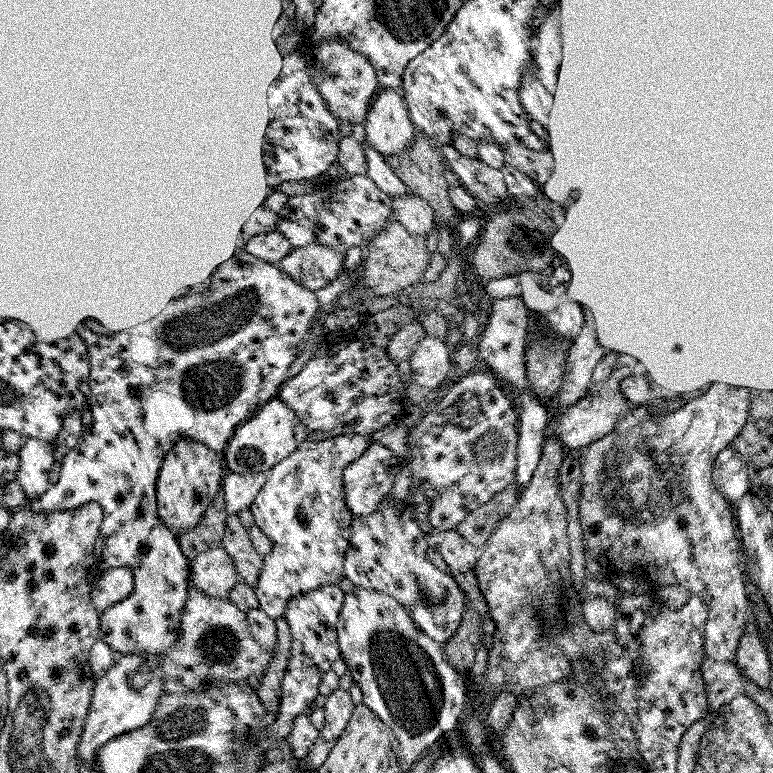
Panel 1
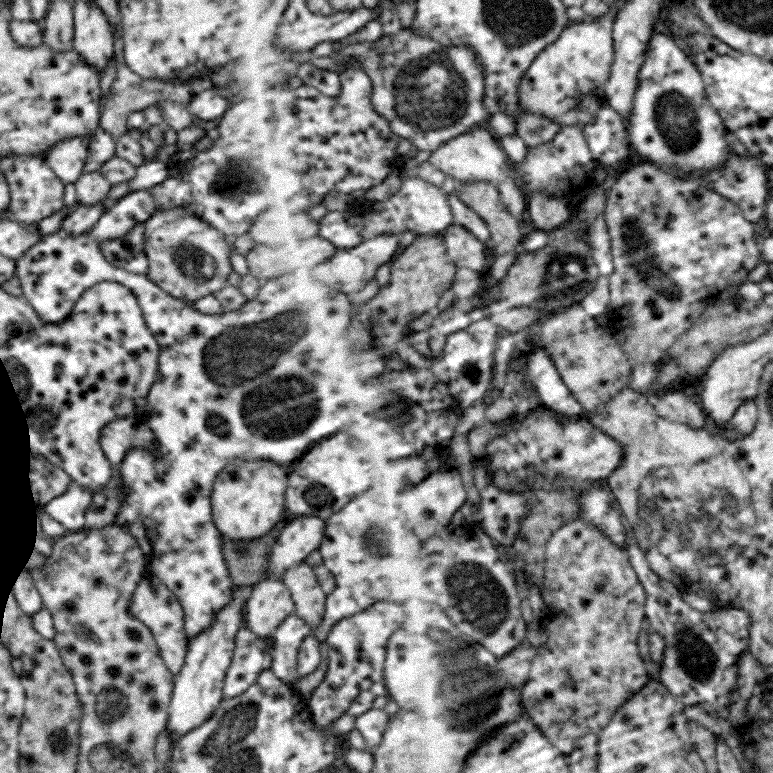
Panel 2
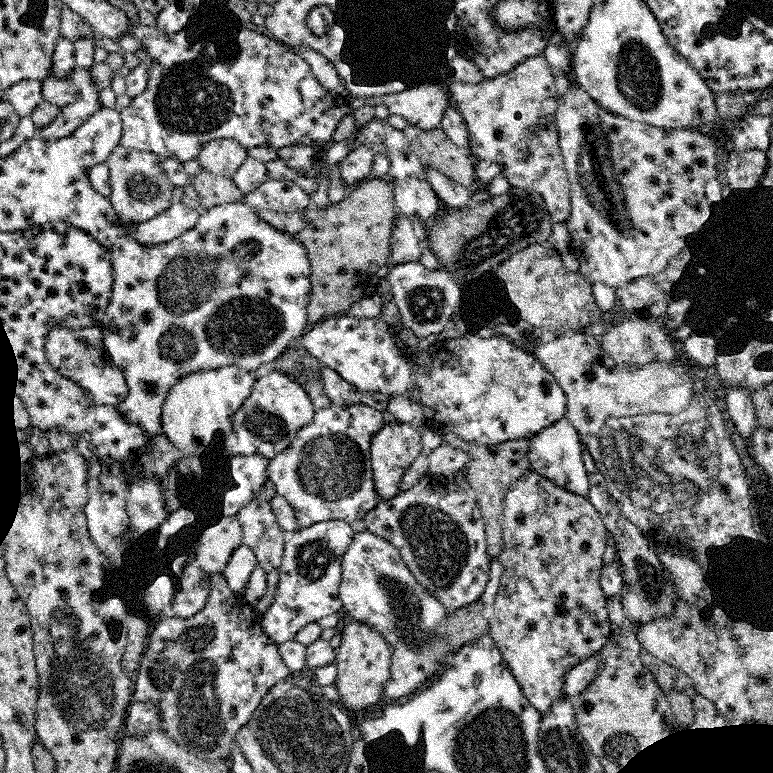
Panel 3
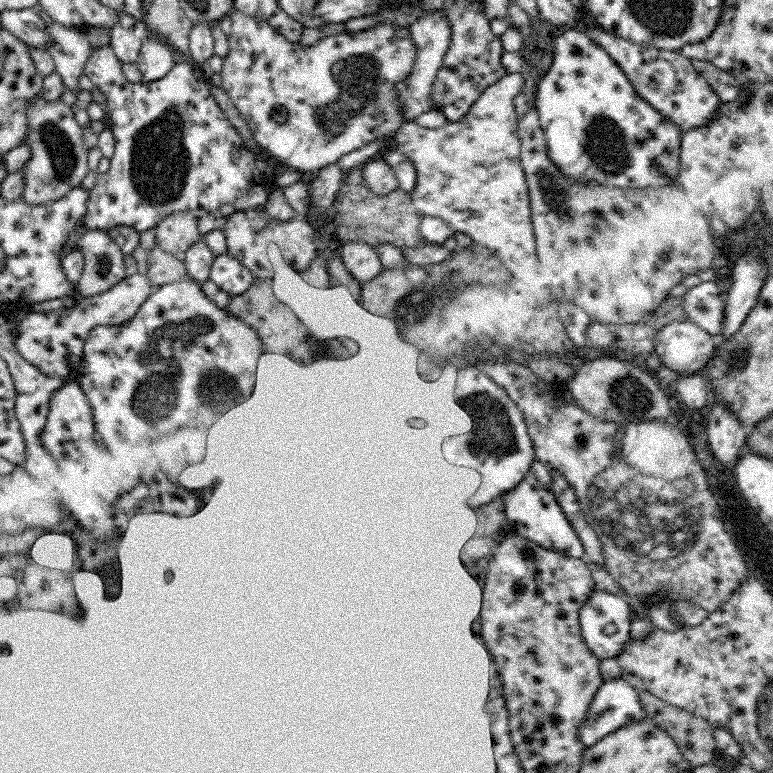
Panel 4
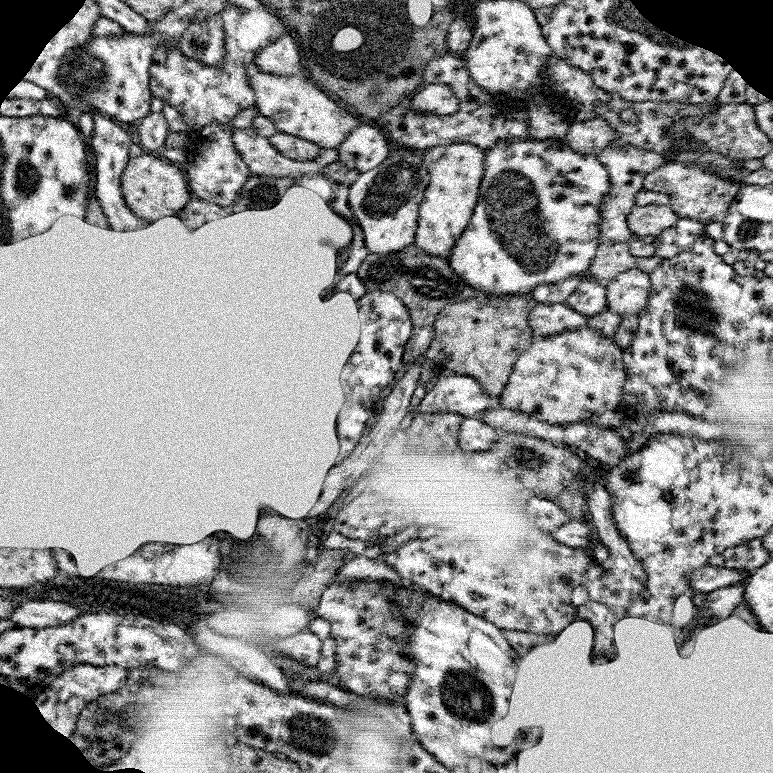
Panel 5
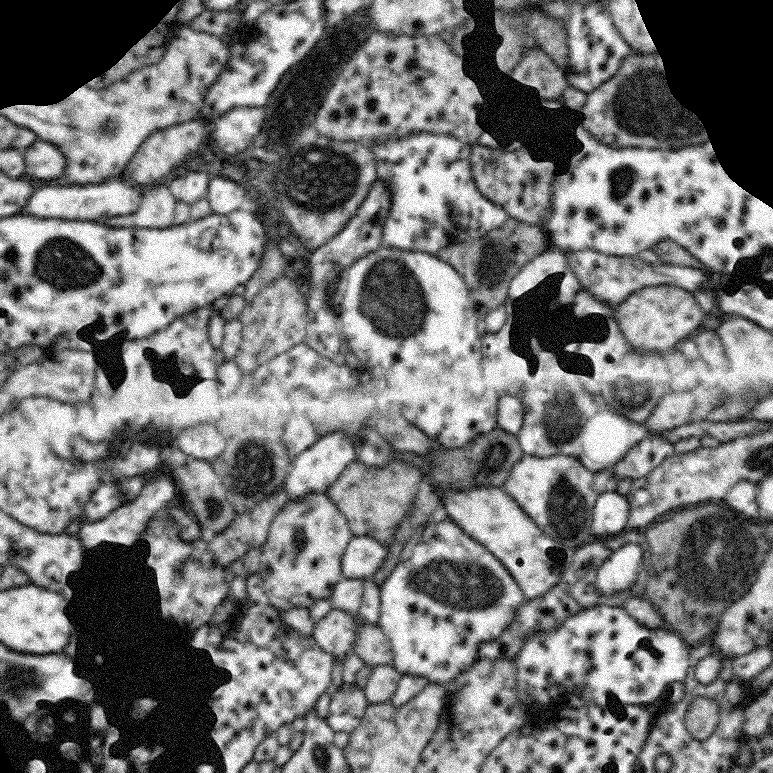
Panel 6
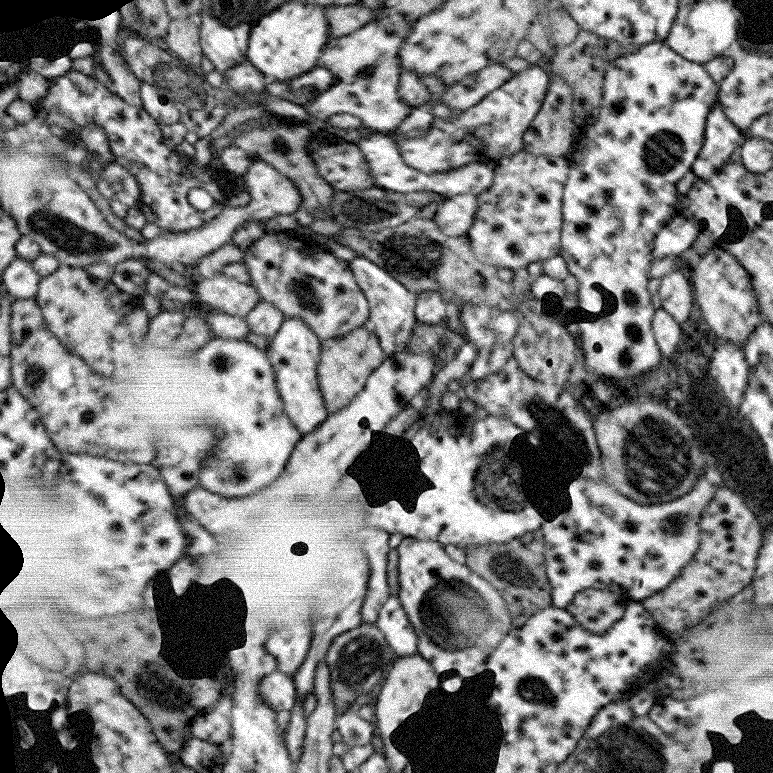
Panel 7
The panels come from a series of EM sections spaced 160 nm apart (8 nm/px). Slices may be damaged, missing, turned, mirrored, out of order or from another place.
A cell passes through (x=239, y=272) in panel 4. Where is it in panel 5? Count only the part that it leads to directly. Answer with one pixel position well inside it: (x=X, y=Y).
(x=548, y=320)

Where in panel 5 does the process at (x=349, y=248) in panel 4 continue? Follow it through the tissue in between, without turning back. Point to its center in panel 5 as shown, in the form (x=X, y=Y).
(x=473, y=435)

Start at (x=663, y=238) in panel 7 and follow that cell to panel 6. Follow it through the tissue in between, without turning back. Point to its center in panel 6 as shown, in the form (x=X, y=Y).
(x=97, y=201)

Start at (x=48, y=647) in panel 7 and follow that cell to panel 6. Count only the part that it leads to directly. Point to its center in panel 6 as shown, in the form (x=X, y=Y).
(x=701, y=718)

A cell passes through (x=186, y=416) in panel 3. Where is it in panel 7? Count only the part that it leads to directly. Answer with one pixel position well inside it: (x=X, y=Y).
(x=320, y=462)

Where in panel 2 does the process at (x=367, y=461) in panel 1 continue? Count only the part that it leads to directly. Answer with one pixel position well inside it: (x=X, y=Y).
(x=430, y=505)

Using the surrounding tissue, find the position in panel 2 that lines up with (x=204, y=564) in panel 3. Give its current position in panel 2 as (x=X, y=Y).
(x=247, y=639)

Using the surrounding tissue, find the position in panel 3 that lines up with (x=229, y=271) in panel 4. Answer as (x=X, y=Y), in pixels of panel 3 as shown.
(x=275, y=199)

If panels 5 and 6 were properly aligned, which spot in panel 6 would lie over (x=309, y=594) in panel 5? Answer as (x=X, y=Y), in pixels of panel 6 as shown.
(x=239, y=206)

